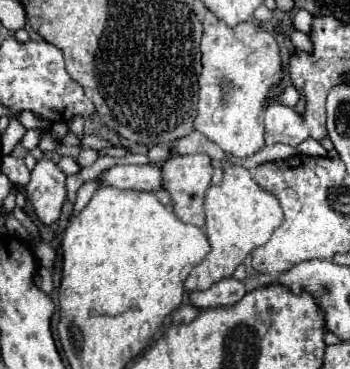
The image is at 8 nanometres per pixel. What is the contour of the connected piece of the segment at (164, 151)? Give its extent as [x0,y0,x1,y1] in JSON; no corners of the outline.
[148,145,170,163]

